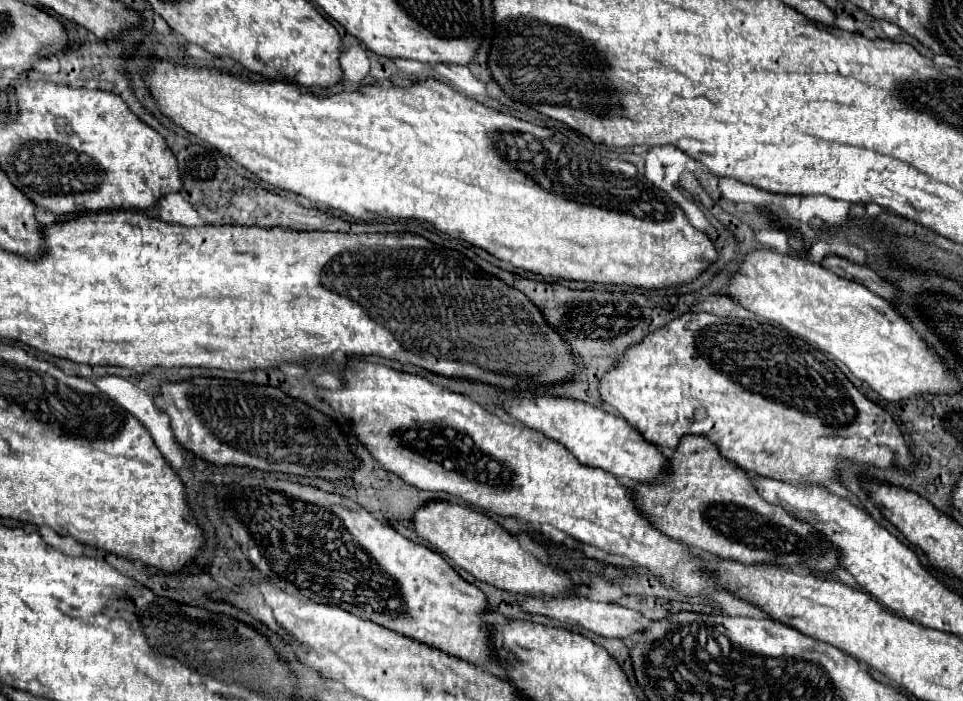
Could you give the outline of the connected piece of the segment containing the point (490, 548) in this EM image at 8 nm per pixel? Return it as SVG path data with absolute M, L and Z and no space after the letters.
M433 500L421 506L413 518L415 534L433 546L437 552L451 558L459 568L473 574L477 580L483 580L501 590L521 594L521 596L567 596L571 594L565 586L571 584L571 578L561 576L553 566L539 562L533 554L525 552L515 536L503 530L497 522L485 516L479 510L465 508L451 502Z

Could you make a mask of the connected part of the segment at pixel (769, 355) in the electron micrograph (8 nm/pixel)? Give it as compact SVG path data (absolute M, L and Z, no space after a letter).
M683 314L679 318L675 318L673 322L669 322L667 326L643 336L641 342L627 346L627 350L621 352L621 356L615 356L613 364L605 370L601 382L599 382L599 394L603 398L605 404L609 404L611 408L615 408L645 440L659 444L659 446L667 446L667 448L675 448L681 440L681 436L685 434L699 434L709 438L719 450L721 456L725 456L727 460L735 462L739 468L753 472L753 474L761 474L761 476L771 476L775 480L785 480L791 484L811 484L811 482L825 482L825 480L835 480L837 482L837 462L841 460L851 460L851 462L869 462L873 466L879 468L889 468L895 464L901 468L911 468L915 464L915 460L911 460L911 454L905 446L905 440L901 438L901 432L895 424L895 420L877 404L873 404L871 400L867 400L849 380L847 376L841 372L841 368L825 356L825 352L821 352L819 348L803 342L801 338L791 336L789 332L785 332L783 328L771 326L767 322L759 322L759 320L747 320L747 318L719 318L713 314Z

